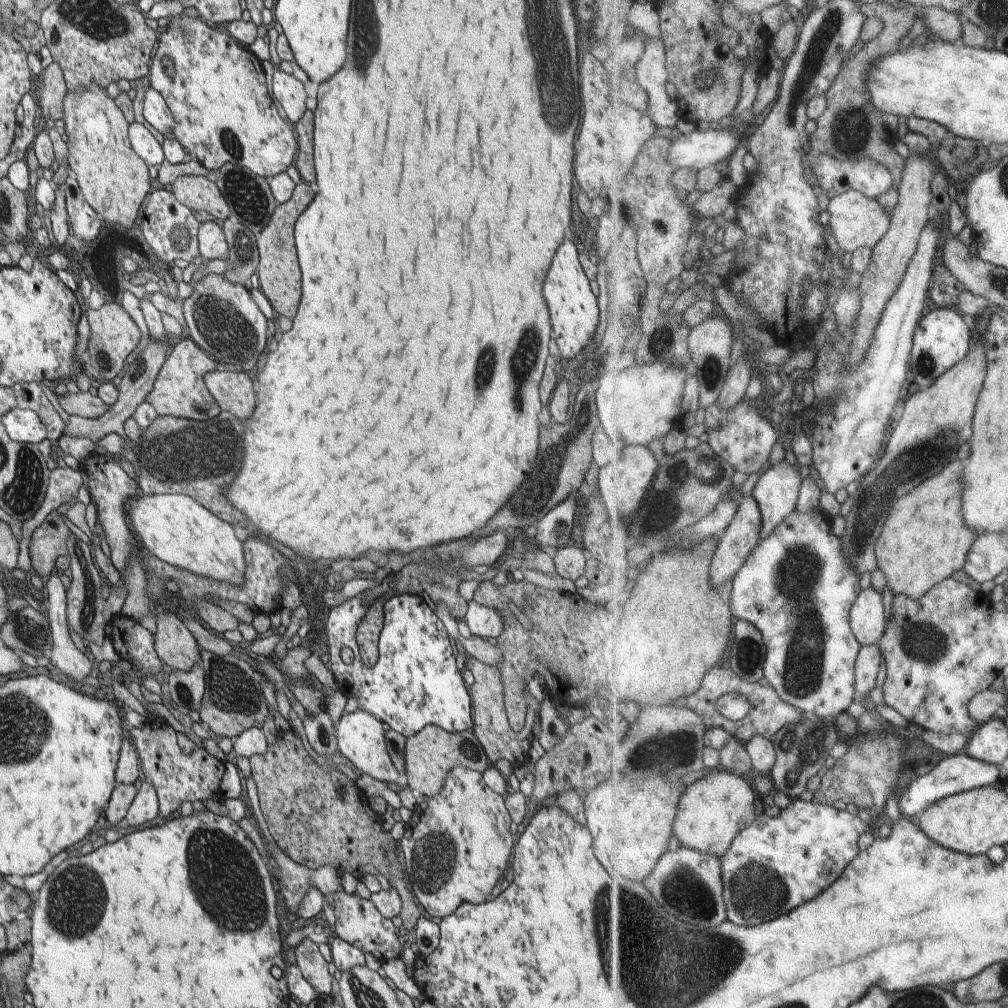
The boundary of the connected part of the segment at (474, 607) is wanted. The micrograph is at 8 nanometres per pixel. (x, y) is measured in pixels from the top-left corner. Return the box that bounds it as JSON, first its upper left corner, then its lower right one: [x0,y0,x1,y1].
[464,599,504,638]

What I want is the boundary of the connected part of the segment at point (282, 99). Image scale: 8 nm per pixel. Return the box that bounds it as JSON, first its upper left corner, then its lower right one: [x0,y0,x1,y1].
[272,69,307,124]

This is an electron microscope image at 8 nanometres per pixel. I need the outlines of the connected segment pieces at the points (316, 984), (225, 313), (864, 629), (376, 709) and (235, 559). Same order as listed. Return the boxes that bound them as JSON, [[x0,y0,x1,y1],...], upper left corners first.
[[296,938,334,999],[182,273,268,371],[852,585,889,645],[325,593,473,737],[127,494,246,586]]

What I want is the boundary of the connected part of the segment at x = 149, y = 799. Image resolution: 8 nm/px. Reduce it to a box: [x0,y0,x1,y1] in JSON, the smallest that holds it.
[126,780,160,826]

